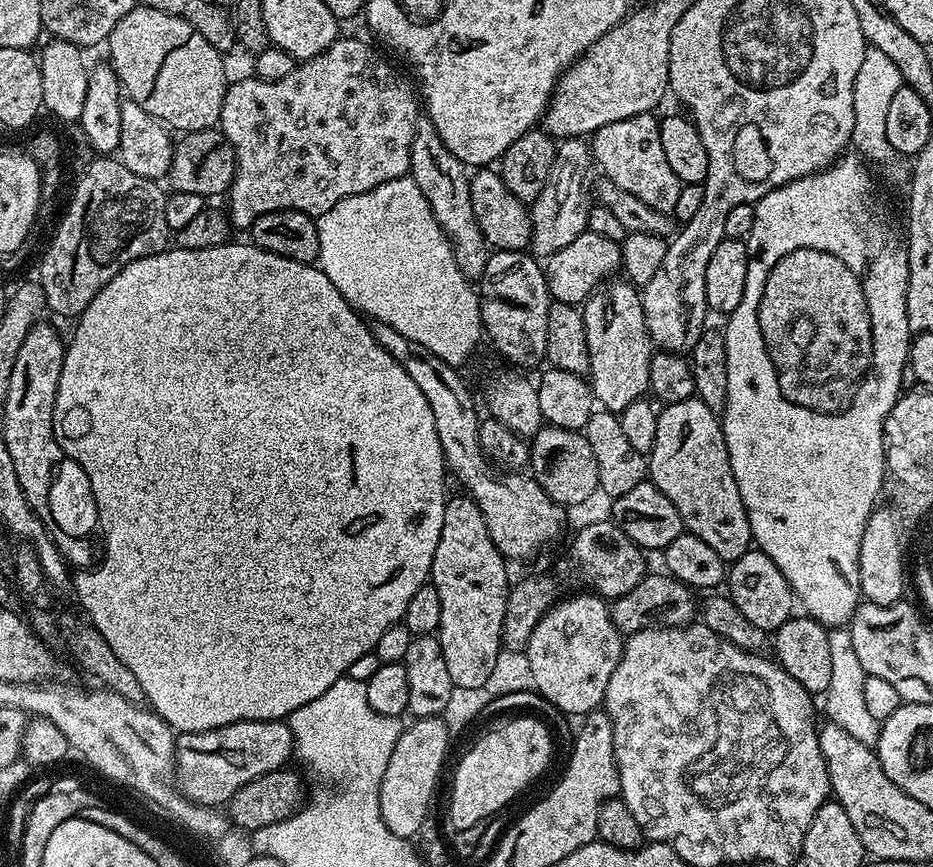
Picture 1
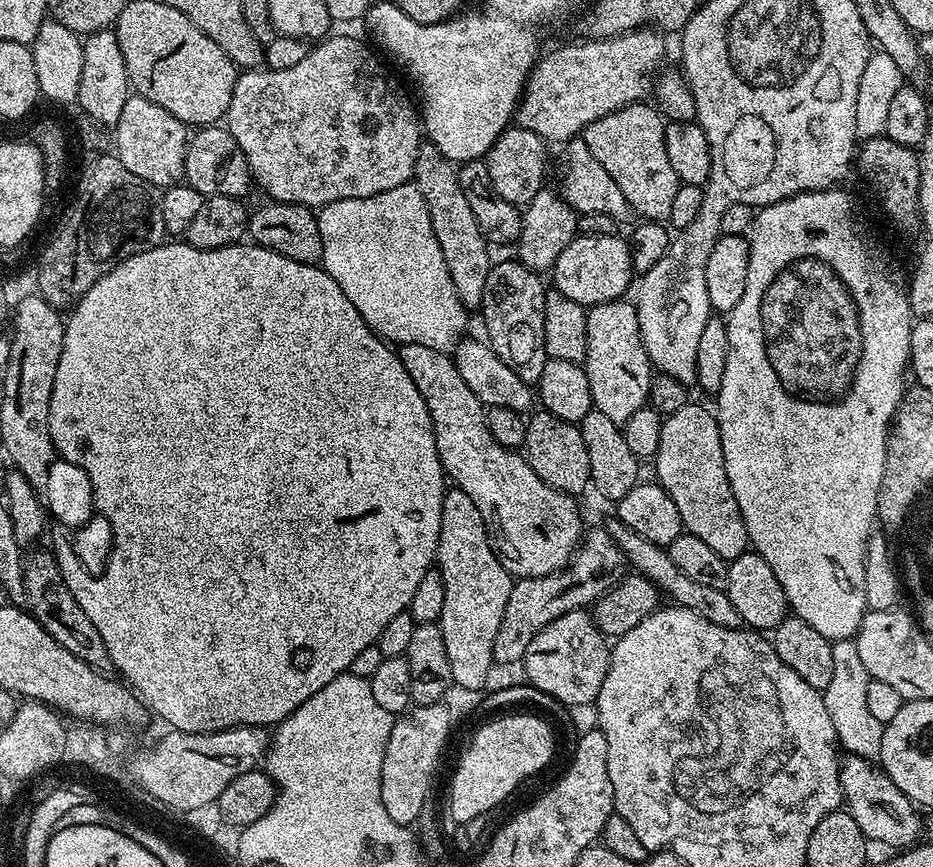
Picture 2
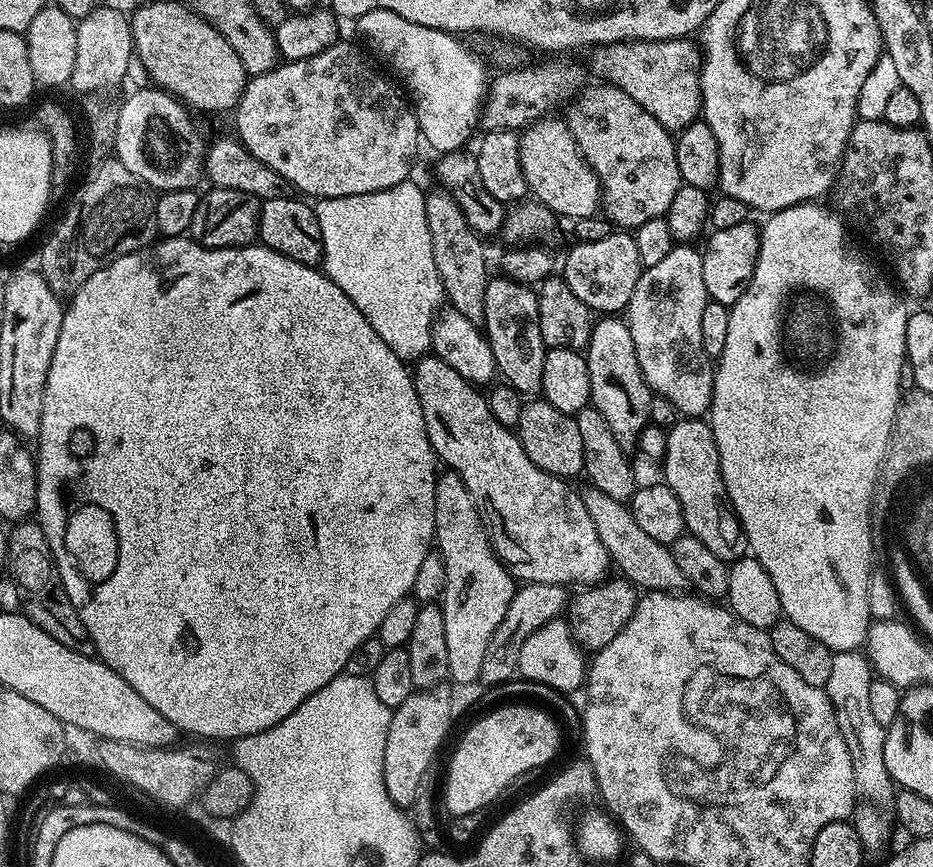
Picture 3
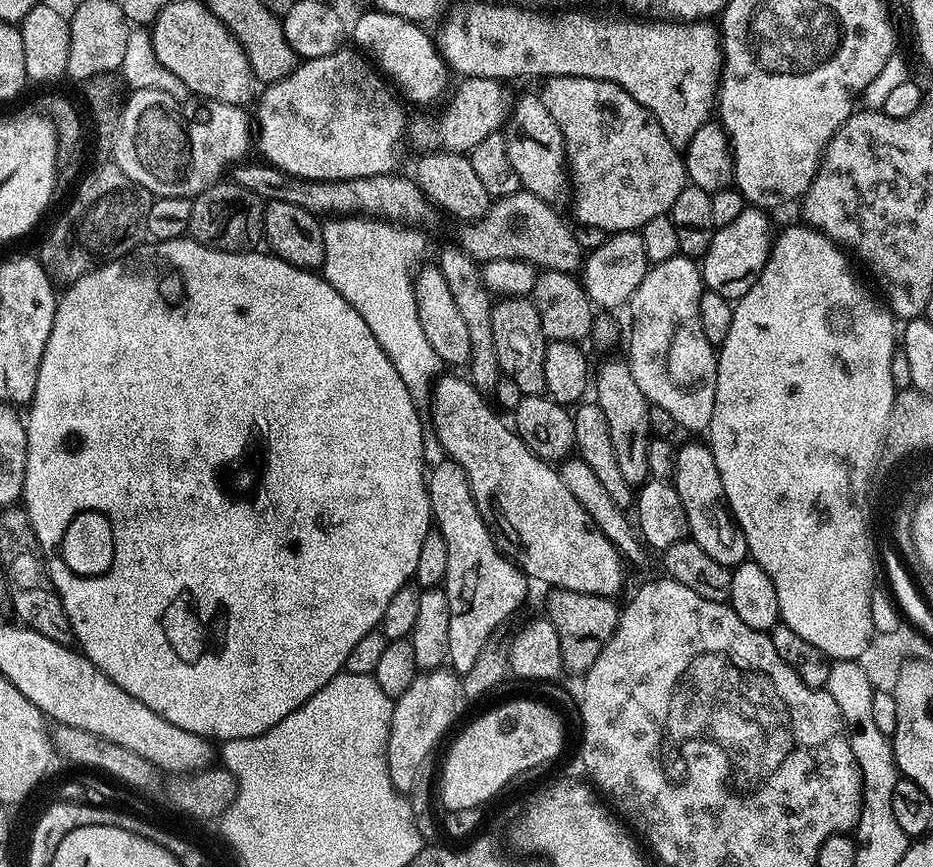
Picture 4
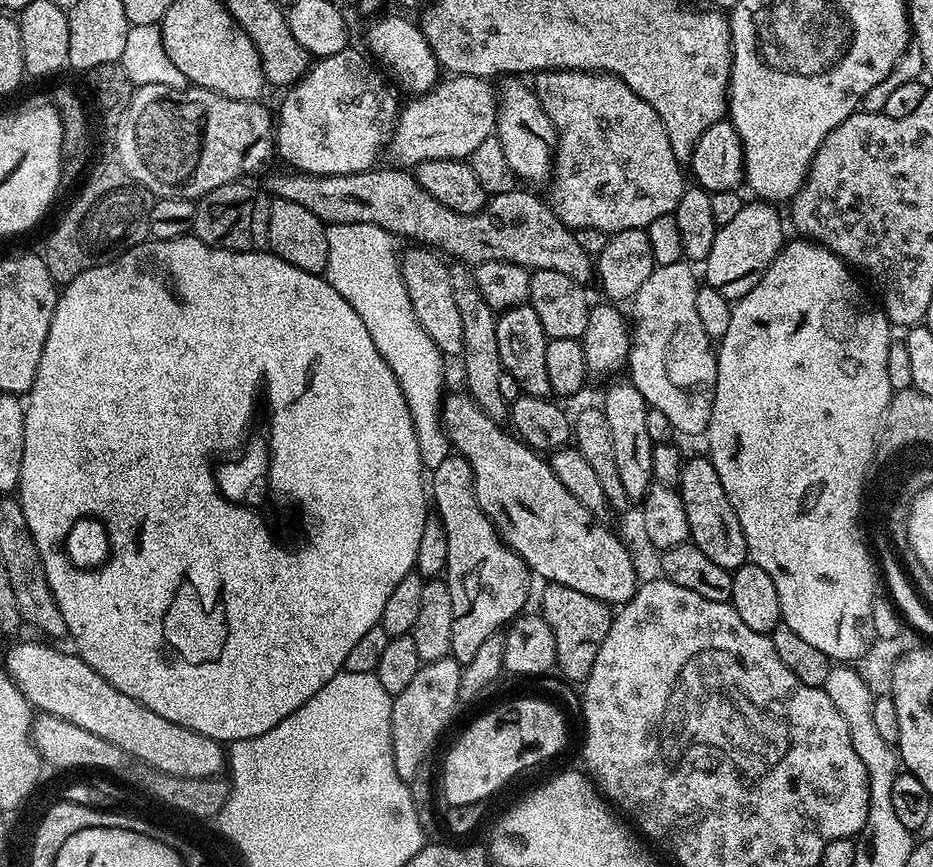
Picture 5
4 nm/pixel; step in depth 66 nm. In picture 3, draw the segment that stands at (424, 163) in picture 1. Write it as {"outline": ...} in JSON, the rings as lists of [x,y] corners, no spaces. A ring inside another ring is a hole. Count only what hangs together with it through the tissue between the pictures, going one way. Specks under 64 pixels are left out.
{"outline":[[[443,190],[435,191],[429,191],[425,195],[424,205],[434,250],[434,266],[438,266],[447,303],[455,311],[470,318],[470,322],[474,322],[477,326],[483,325],[486,286],[490,279],[488,256],[484,253],[485,241],[479,232],[472,229],[470,222],[466,222],[466,214],[462,214],[458,202],[454,202],[452,195]]]}

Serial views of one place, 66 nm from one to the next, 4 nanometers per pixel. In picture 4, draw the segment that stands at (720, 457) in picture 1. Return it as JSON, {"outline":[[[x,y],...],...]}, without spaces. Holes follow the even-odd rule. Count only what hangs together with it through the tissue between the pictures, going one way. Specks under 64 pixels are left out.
{"outline":[[[707,443],[684,444],[676,448],[676,468],[672,471],[672,480],[678,490],[678,498],[682,498],[682,510],[686,510],[691,539],[702,546],[714,562],[722,562],[722,566],[727,568],[733,569],[749,559],[748,543],[732,517],[732,509],[722,490],[720,471],[718,466],[714,466],[714,454]]]}

